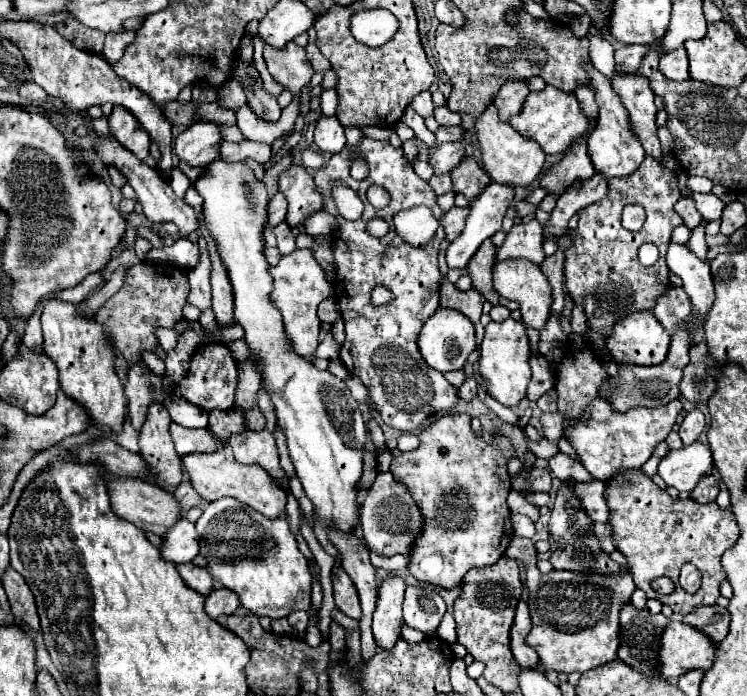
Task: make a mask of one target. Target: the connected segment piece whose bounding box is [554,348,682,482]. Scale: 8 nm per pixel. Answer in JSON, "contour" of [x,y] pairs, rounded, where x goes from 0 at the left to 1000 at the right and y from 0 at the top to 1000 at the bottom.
{"contour":[[[763,500],[760,509],[747,520],[742,560],[747,566],[747,592],[768,603],[755,609],[758,632],[774,652],[782,672],[801,690],[814,690],[825,675],[857,672],[876,649],[881,635],[892,632],[905,598],[913,589],[910,575],[900,575],[881,586],[846,586],[838,595],[825,592],[814,575],[806,572],[801,557],[811,546],[803,514],[793,500]]]}

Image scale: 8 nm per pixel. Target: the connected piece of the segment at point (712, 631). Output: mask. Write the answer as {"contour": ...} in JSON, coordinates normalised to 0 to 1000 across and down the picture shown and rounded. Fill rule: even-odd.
{"contour":[[[961,868],[959,871],[934,871],[934,876],[926,876],[924,882],[918,882],[913,894],[937,905],[940,911],[950,917],[950,922],[956,922],[956,928],[961,928],[975,911],[977,879],[975,874],[967,874]]]}

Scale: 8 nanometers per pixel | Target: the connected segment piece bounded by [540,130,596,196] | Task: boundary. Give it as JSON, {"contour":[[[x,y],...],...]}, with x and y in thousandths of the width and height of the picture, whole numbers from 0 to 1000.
{"contour":[[[790,187],[763,210],[763,218],[755,221],[755,227],[744,236],[739,236],[726,253],[723,253],[723,267],[734,279],[752,279],[758,276],[766,264],[782,261],[798,250],[795,236],[790,233],[790,221],[784,221],[784,198]]]}

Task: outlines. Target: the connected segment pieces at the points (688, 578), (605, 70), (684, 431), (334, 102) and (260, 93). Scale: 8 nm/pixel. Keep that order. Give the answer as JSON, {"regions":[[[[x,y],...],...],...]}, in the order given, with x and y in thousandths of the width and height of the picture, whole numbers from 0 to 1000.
{"regions":[[[[916,810],[916,813],[913,813],[913,822],[910,822],[910,842],[913,842],[918,851],[929,853],[932,848],[936,848],[937,841],[938,825],[934,816],[926,813],[926,810]]],[[[790,52],[790,86],[793,92],[814,112],[819,112],[822,106],[817,106],[817,101],[822,101],[822,69],[814,57],[803,55],[803,52]]],[[[929,586],[926,592],[921,592],[918,601],[916,601],[916,606],[910,609],[910,618],[908,618],[913,635],[918,641],[926,638],[926,635],[932,635],[934,626],[937,626],[937,621],[942,618],[942,609],[945,609],[942,606],[942,595],[934,586]]],[[[450,126],[431,132],[428,155],[431,155],[434,167],[450,167],[450,161],[452,161],[452,132],[450,132]]],[[[345,115],[343,121],[343,129],[340,132],[329,132],[332,138],[332,155],[351,172],[361,172],[361,175],[372,175],[375,172],[375,164],[378,164],[378,155],[372,152],[369,141],[356,135],[353,132],[353,124],[351,124],[351,115]]]]}

